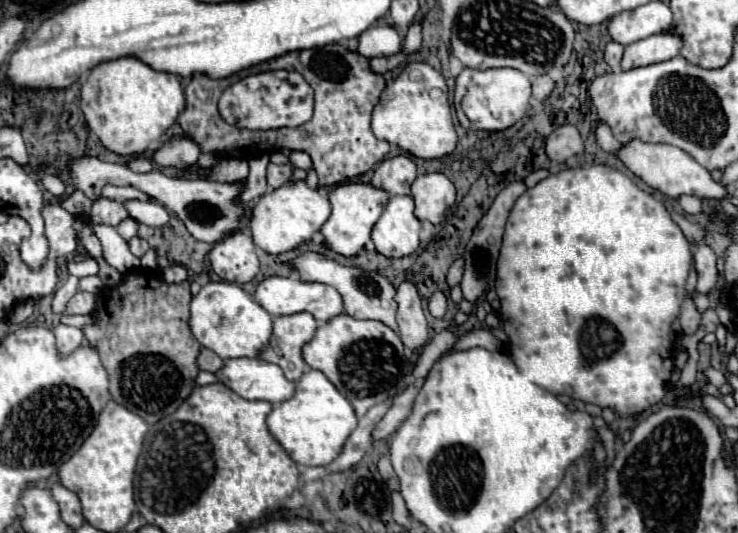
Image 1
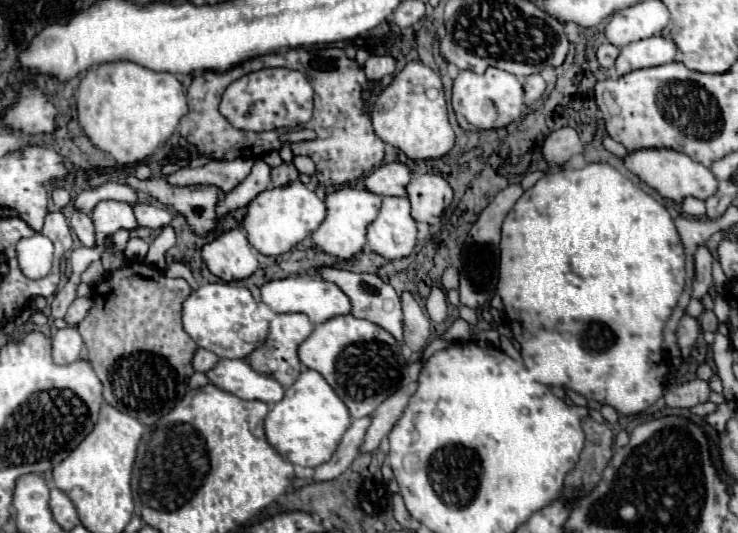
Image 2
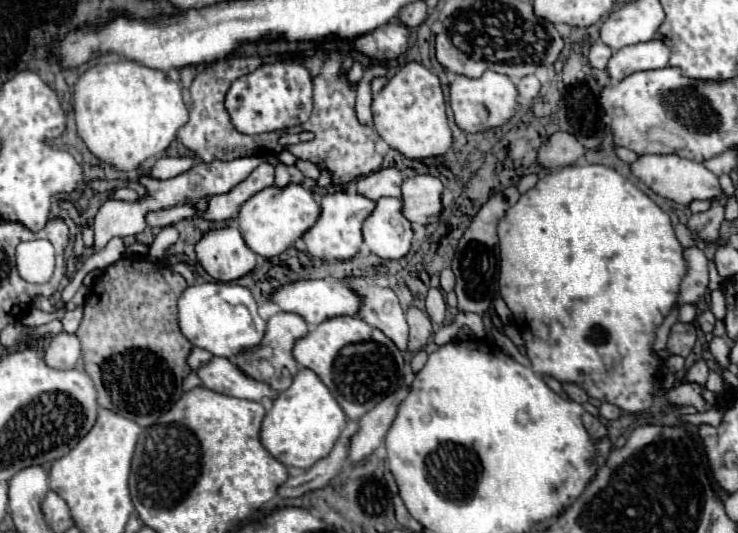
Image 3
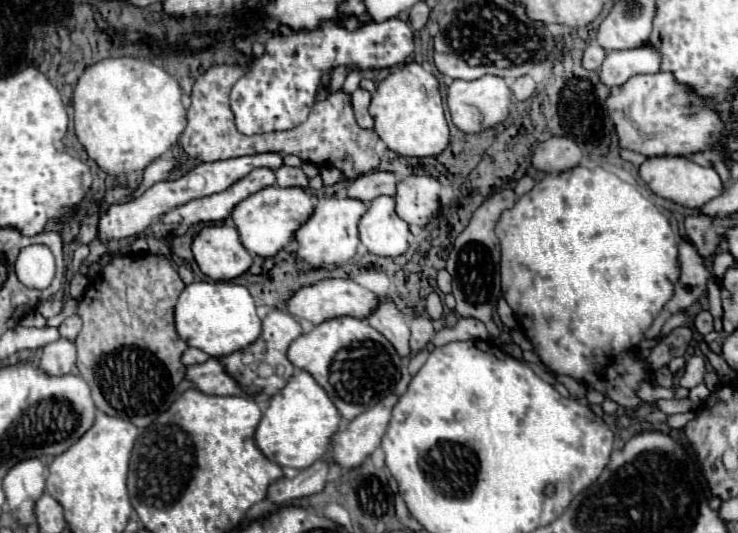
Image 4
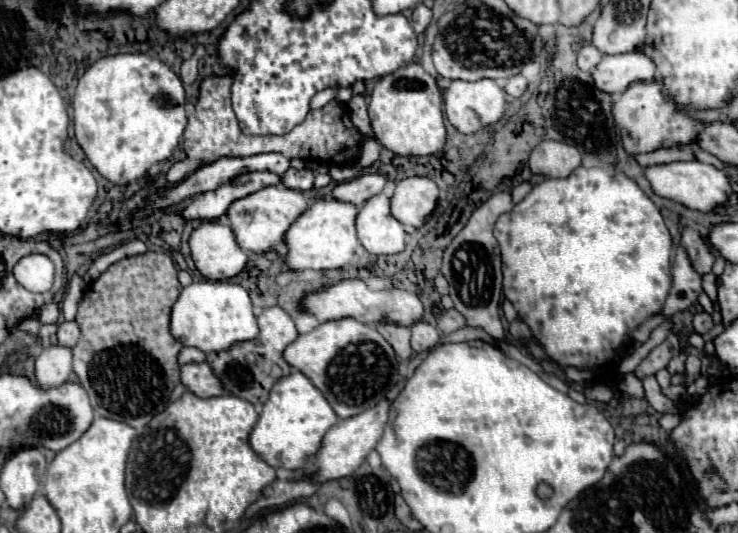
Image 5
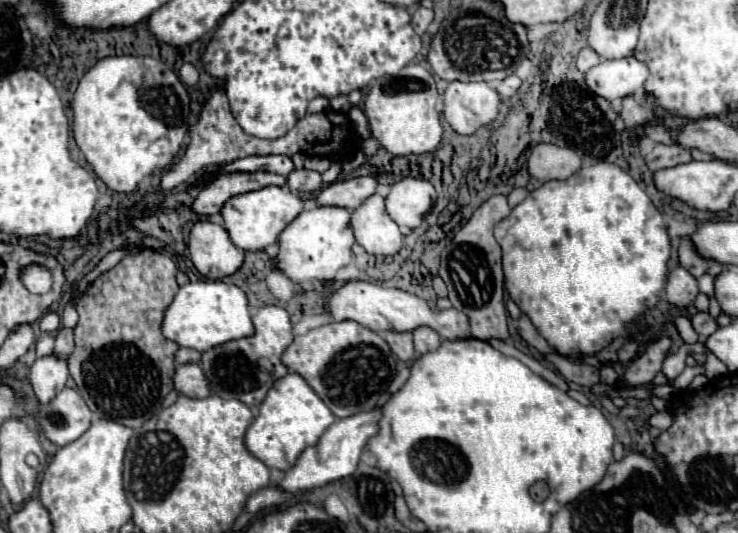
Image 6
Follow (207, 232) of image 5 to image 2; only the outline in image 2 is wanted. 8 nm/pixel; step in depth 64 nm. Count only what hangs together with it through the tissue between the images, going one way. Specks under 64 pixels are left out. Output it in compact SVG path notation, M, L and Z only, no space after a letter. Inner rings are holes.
M242 228L228 230L208 242L202 248L202 258L208 270L224 282L246 280L258 270L256 250L250 246Z

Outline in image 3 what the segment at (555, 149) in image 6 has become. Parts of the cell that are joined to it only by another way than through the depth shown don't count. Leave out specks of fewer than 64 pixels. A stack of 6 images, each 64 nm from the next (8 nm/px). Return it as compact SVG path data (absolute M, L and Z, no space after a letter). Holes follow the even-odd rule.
M570 132L552 134L538 150L538 162L544 168L560 168L574 164L584 154L584 146Z

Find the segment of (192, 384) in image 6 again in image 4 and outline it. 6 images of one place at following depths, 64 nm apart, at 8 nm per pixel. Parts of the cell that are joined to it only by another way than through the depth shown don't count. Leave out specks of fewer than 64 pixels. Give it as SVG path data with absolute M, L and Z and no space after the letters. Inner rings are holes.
M208 358L208 362L190 366L188 378L194 382L194 388L198 388L204 394L218 394L218 396L252 396L246 394L230 374L226 374L222 362L218 358Z

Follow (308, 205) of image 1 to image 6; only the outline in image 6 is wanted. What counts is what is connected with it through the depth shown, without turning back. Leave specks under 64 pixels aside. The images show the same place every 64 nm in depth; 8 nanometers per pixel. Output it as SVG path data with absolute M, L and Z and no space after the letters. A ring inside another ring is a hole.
M266 186L262 190L246 192L240 196L230 198L222 208L224 226L230 232L232 242L242 248L244 252L258 252L266 246L274 244L280 236L280 232L304 210L304 200L280 186Z

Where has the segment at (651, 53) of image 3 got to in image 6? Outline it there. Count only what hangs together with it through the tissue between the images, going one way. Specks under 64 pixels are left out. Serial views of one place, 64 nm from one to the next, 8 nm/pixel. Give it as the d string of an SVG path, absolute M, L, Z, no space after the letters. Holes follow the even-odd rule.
M634 56L602 60L598 66L586 72L586 84L592 92L604 96L606 100L624 98L628 94L644 92L644 82L650 70L642 66Z

